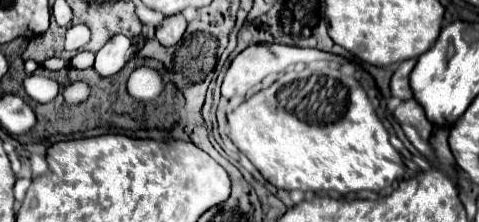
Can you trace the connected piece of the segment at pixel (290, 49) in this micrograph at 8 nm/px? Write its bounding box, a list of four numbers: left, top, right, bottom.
[221,44,323,98]

